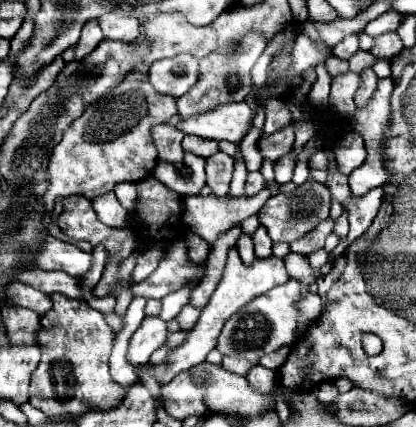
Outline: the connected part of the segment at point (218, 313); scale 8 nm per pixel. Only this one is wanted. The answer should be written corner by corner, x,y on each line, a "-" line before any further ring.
236,246
228,252
228,264
224,268
224,276
218,284
218,288
214,290
210,302
204,306
196,326
188,332
188,338
182,346
174,348
166,360
158,366
152,366
152,374
154,378
158,380
158,384
166,384
170,382
176,374
180,374
182,370
190,370
192,366
198,366
206,360
208,352
216,346
216,338
224,326
224,322
238,310
242,308
244,304
248,304
252,298
264,294
266,290
274,288
274,286
280,286
282,282
286,282
290,276
286,272
286,266
284,266
284,260
282,258
276,258
276,256
270,256
270,258
264,258
264,260
254,260
254,264
250,268
246,266
240,266
240,256
238,256
238,250

